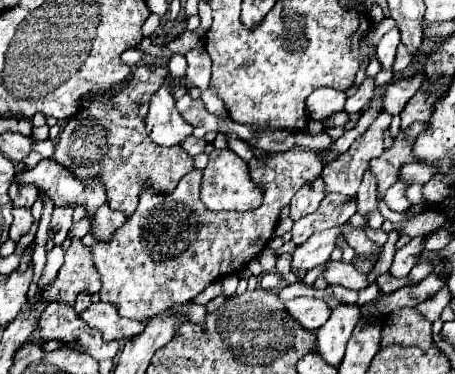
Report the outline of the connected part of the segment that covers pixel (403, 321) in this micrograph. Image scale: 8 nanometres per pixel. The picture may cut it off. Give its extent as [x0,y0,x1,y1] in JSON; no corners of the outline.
[381,307,433,349]

